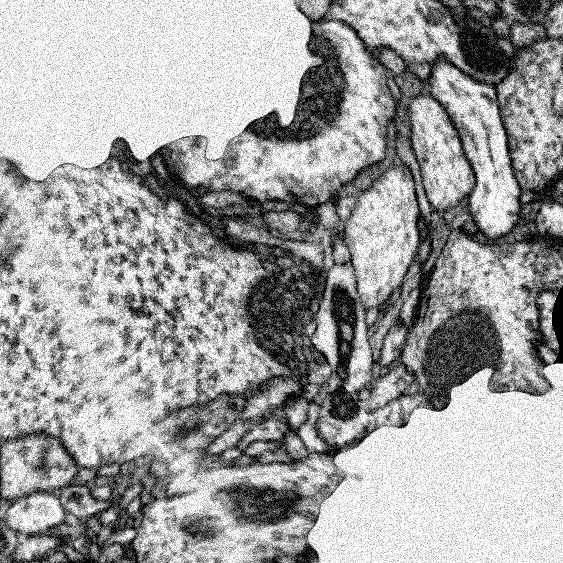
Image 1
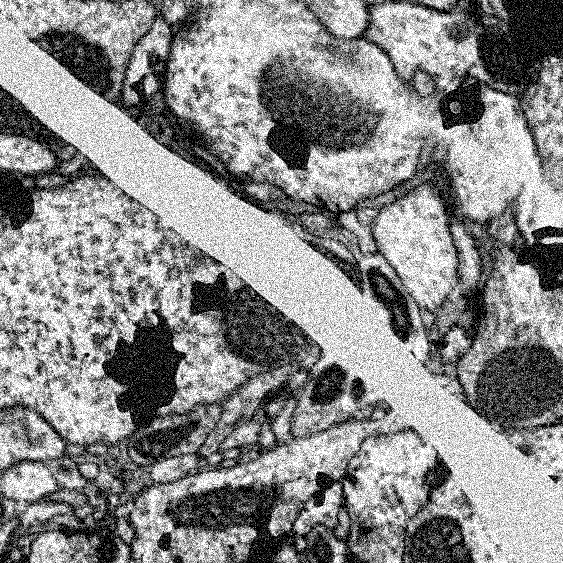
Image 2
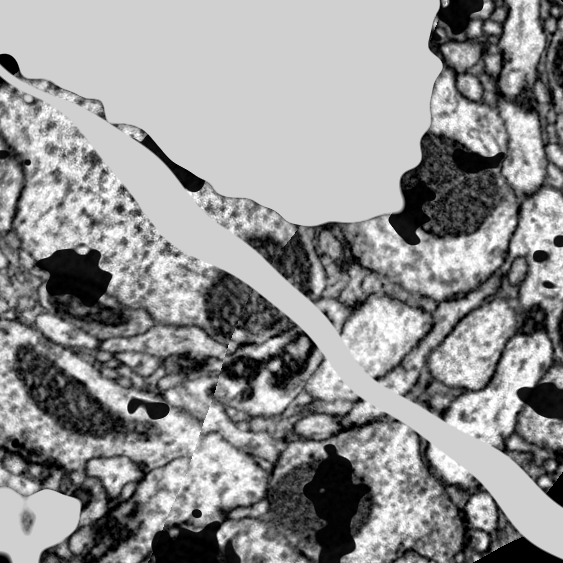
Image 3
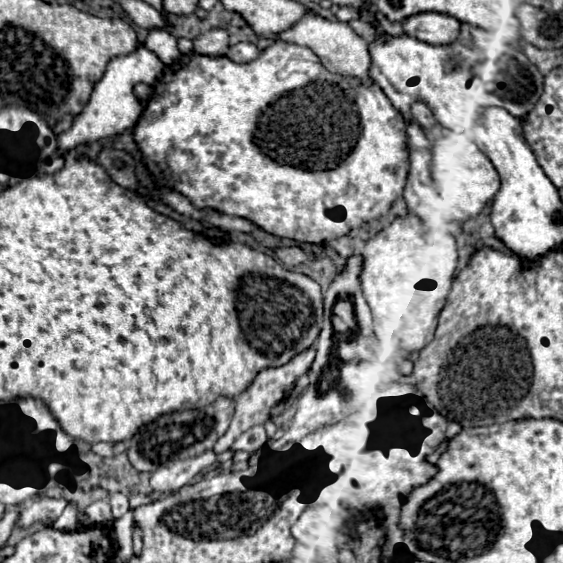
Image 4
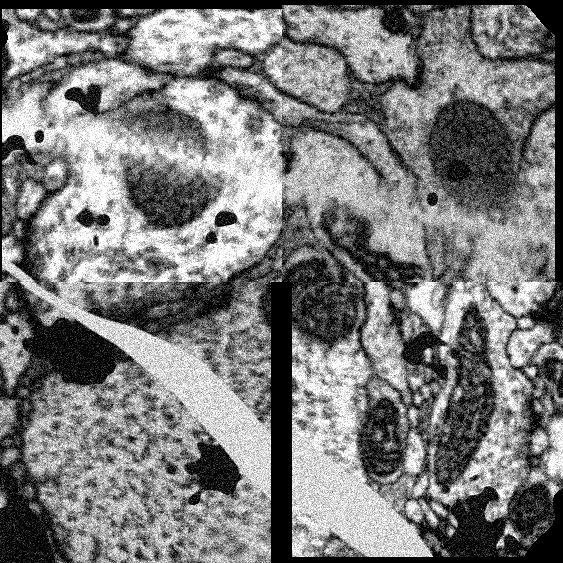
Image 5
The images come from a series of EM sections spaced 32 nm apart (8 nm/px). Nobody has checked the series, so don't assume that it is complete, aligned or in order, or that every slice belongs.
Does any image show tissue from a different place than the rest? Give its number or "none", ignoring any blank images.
none

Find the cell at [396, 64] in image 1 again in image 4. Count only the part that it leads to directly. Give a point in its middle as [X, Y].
[424, 116]

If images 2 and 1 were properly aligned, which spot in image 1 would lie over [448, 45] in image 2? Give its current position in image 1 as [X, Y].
[422, 29]

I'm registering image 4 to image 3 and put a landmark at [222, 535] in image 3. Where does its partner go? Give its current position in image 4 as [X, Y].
[452, 471]

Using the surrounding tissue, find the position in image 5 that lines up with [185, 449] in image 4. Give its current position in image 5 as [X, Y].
[397, 434]

